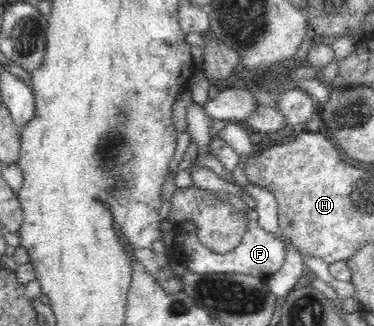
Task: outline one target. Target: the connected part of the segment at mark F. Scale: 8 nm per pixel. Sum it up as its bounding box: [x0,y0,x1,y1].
[175,208,286,280]

